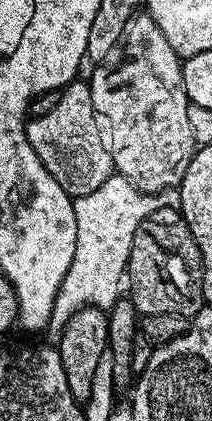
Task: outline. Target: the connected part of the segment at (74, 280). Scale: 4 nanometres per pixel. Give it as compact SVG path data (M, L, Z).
M119 174L108 176L98 190L90 190L90 194L73 199L74 218L78 218L78 242L74 246L74 262L70 262L70 270L66 270L66 278L62 278L62 286L54 298L50 325L53 333L63 332L66 322L70 322L79 308L109 310L114 306L115 300L122 295L120 283L124 280L128 259L134 256L132 243L136 240L136 231L155 210L156 204L160 208L179 209L179 191L168 189L153 195L135 188L125 176Z

